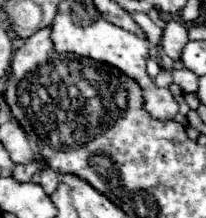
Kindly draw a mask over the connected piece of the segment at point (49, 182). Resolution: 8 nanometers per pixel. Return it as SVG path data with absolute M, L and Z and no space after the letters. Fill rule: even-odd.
M44 165L44 169L40 171L40 177L38 177L38 181L40 181L42 189L44 189L48 195L56 191L58 179L60 179L60 175L58 175L58 173L56 173L52 167L48 167L48 165Z

